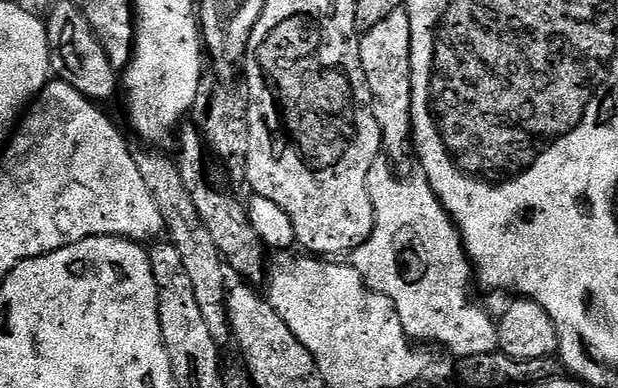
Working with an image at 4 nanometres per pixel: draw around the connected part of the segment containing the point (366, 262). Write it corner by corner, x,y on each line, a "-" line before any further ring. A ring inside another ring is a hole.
362,243
357,249
347,254
346,261
347,264
356,268
358,275
362,275
369,289
386,295
386,299
394,303
398,311
398,319
402,319
402,327
413,342
427,343
429,346
441,345
442,348
449,349
453,353
451,356
456,359
470,355
490,355
499,350
497,322
475,301
474,291
462,291
464,293
462,315
458,311
458,317
456,317
456,311
436,311
436,307
426,305
426,301
434,301
436,297
418,295
416,291
412,291
412,287
406,287
400,281
394,257
390,255
390,251
384,249
384,245
380,247
376,243
-
424,341
429,341
429,343

